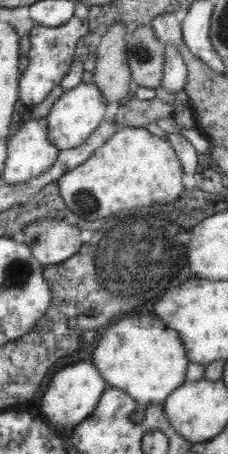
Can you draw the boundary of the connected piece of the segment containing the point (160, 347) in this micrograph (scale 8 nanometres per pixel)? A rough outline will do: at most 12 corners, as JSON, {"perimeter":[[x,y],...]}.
{"perimeter":[[157,315],[103,332],[93,363],[138,413],[183,384],[187,353]]}

